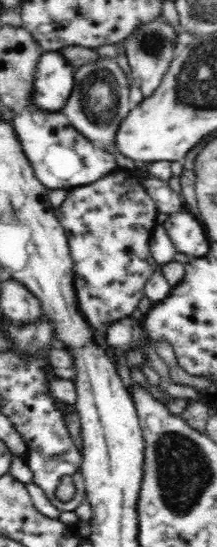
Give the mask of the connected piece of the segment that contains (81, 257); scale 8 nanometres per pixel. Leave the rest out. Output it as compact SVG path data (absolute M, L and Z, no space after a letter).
M116 170L108 176L99 178L97 182L68 190L65 202L62 202L55 211L61 226L65 229L70 255L75 263L73 287L81 315L93 330L105 329L117 320L127 319L137 308L139 300L145 296L144 288L147 280L160 268L149 249L149 240L159 212L143 187L142 178L133 171Z

